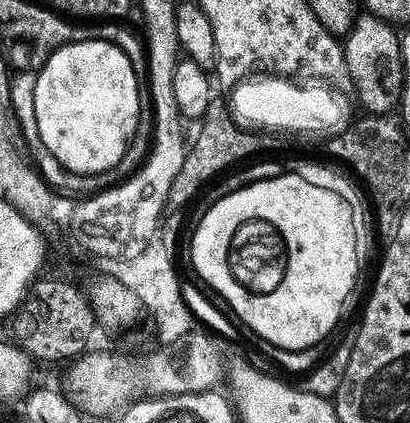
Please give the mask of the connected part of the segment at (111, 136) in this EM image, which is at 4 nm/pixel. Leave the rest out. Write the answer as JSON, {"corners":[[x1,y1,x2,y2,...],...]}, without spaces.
{"corners":[[77,40,50,52,36,73,35,119,43,146,72,172,111,170,123,158,141,120,139,77,119,46,110,40]]}

